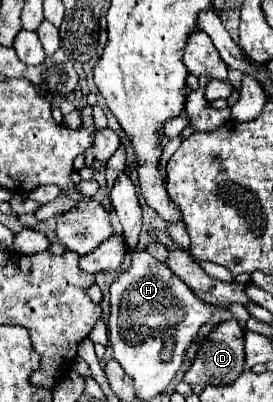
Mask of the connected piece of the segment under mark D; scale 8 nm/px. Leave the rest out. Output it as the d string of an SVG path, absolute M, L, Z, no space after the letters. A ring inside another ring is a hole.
M231 319L221 323L199 347L197 357L189 371L185 373L183 381L189 385L227 385L237 379L239 373L243 373L243 327Z

